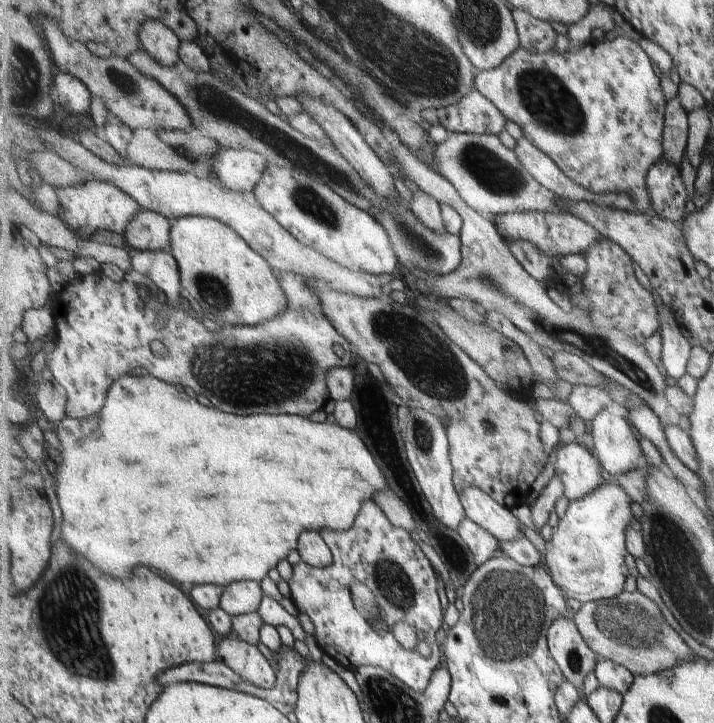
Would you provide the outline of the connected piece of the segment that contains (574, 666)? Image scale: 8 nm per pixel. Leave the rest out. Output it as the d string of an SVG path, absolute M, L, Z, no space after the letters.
M569 617L554 620L548 632L548 644L566 680L578 688L581 698L585 697L582 688L590 672L596 669L599 654L587 644L576 621Z

